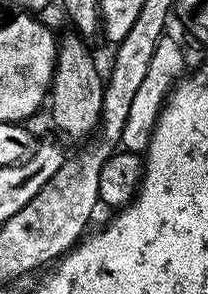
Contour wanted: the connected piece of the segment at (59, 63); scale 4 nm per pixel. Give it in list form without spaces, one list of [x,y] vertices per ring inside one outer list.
[[[68,32],[64,38],[62,35],[58,39],[57,45],[59,51],[55,57],[55,75],[51,77],[49,91],[51,118],[61,133],[83,140],[96,133],[103,107],[105,74],[104,71],[99,71],[99,66],[87,47],[90,45],[80,35]]]

